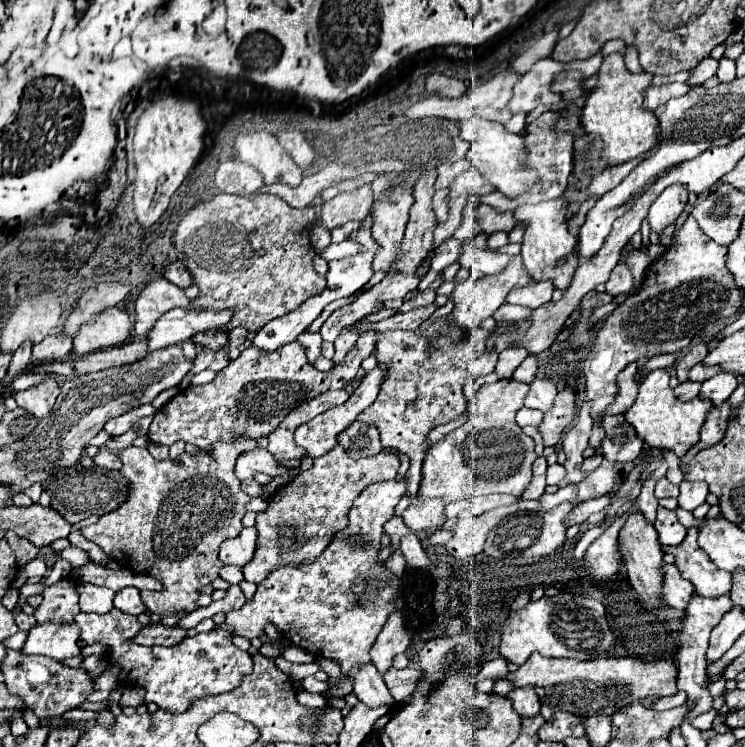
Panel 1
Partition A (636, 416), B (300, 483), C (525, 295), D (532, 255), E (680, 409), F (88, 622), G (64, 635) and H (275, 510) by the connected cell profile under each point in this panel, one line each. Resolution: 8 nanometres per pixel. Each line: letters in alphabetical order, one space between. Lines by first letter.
A E
B H
C
D
F
G

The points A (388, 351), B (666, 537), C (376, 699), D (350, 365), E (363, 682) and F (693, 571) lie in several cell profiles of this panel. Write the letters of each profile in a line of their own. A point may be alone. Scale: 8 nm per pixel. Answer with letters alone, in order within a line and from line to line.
A
B
C E
D
F

